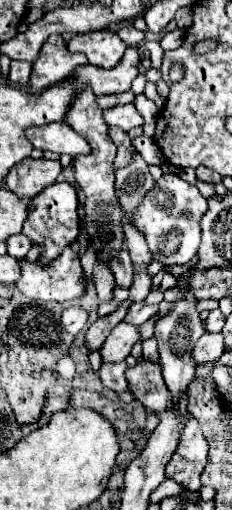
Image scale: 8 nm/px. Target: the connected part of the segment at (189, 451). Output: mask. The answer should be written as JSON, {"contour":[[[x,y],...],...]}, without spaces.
{"contour":[[[190,417],[182,431],[178,449],[170,459],[170,463],[166,465],[166,477],[180,483],[184,489],[198,491],[200,475],[204,471],[206,459],[208,459],[206,437],[202,435],[202,429],[196,417]]]}

